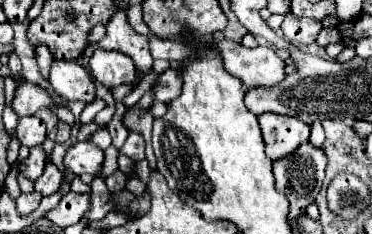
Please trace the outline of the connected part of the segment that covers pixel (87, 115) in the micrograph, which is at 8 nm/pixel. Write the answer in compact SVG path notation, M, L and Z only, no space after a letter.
M96 98L92 104L88 104L88 106L82 110L82 114L80 114L80 124L90 124L90 122L94 120L94 116L96 116L104 106L106 106L106 104Z

